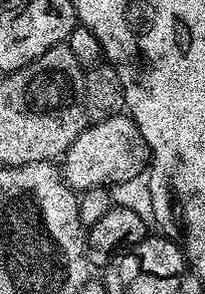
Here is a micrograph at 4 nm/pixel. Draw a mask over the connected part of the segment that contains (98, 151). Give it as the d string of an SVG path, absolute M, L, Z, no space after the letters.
M126 113L112 118L90 123L73 140L71 147L61 159L63 181L76 192L82 192L98 186L112 187L121 184L121 180L133 180L133 176L144 173L151 160L151 150L145 144L145 136L137 124Z

